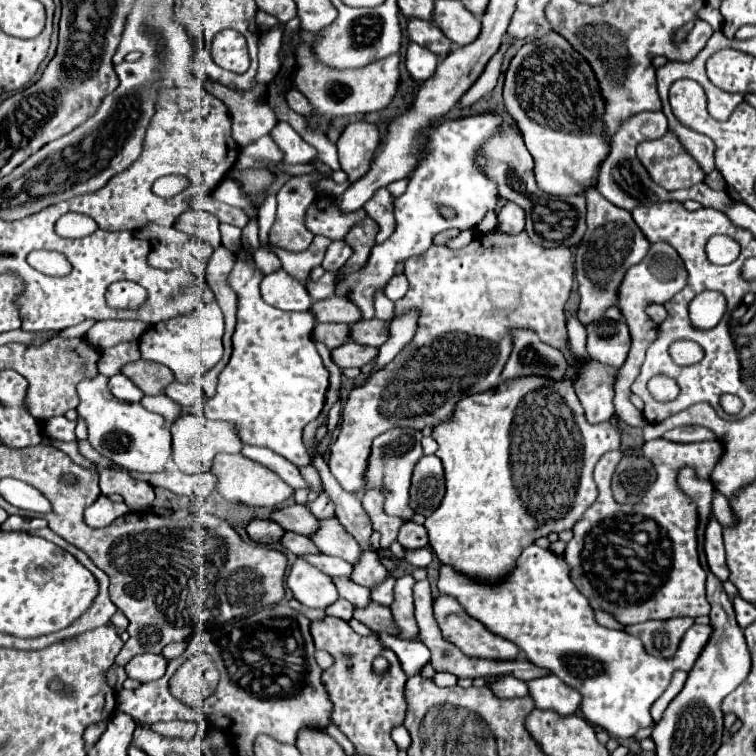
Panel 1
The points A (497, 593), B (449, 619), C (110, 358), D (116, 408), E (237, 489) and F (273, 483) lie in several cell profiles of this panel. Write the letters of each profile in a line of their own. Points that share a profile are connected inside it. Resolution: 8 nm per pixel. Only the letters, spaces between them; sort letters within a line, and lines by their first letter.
A
B
C
D
E F

